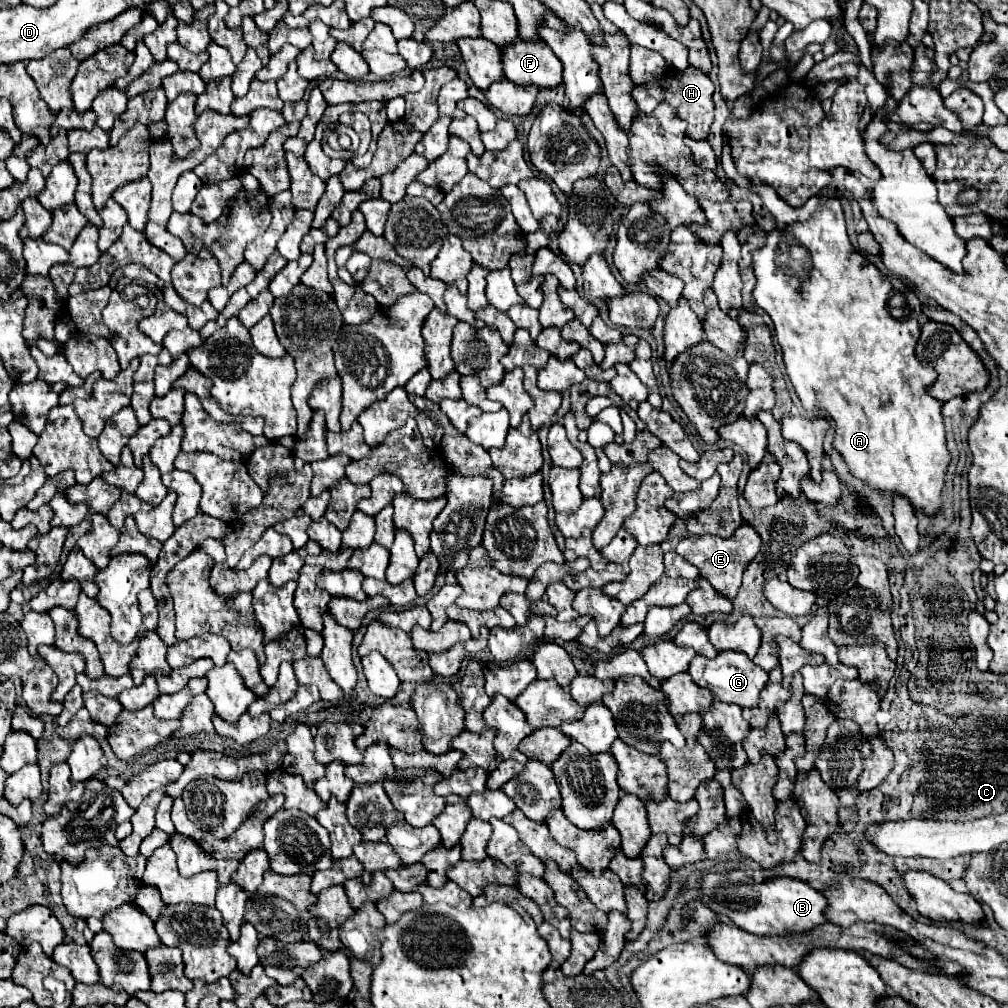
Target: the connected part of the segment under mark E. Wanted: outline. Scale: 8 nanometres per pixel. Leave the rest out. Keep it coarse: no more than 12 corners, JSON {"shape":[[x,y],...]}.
{"shape":[[742,523],[730,539],[690,535],[676,553],[730,601],[760,535]]}

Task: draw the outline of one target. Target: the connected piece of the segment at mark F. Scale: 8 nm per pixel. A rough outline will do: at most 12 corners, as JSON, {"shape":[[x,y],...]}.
{"shape":[[546,43],[502,49],[514,85],[558,87],[562,63]]}

